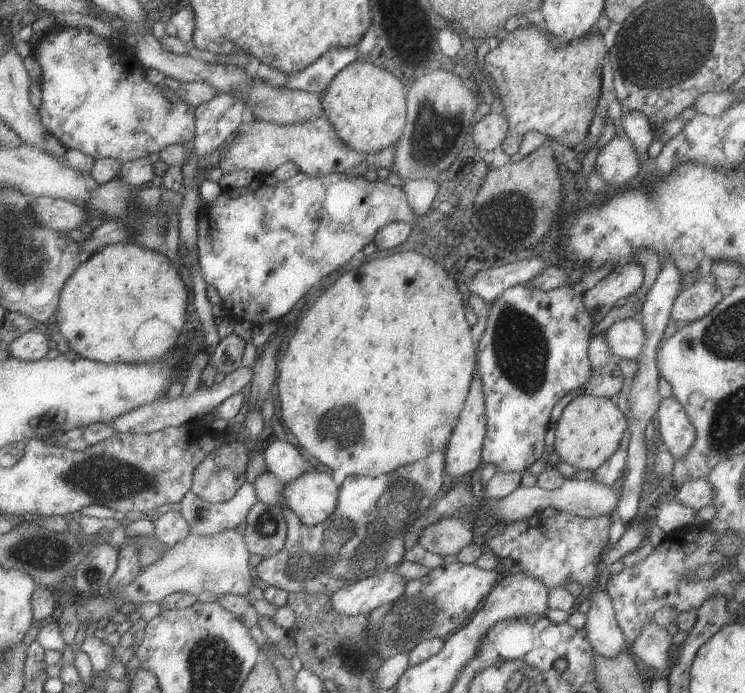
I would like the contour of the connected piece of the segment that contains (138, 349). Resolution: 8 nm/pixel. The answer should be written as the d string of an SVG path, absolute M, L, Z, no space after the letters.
M131 241L111 244L84 258L61 292L59 310L54 319L70 350L85 358L105 364L141 364L157 362L181 343L184 332L192 325L189 290L165 252L147 250Z

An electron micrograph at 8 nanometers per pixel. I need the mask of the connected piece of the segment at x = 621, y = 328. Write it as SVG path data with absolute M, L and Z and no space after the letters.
M638 317L616 320L602 333L609 350L620 359L637 359L641 354L645 335Z

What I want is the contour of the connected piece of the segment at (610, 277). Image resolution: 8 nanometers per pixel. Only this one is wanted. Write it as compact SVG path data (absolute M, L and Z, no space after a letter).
M625 264L612 270L583 295L585 310L591 313L593 324L599 322L619 299L627 299L643 284L641 264Z

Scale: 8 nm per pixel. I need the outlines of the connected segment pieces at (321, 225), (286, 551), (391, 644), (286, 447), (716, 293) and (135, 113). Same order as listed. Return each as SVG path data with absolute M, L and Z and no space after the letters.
M299 172L289 180L277 180L277 176L274 173L256 174L248 186L223 189L213 206L207 207L206 204L203 204L199 214L199 232L197 234L197 252L202 276L208 285L215 286L216 290L220 292L223 297L223 304L227 309L227 315L234 316L237 314L237 318L248 320L253 326L259 326L259 324L264 322L280 322L281 318L289 314L297 306L297 302L305 294L309 294L325 276L331 276L335 270L339 270L341 266L349 264L357 252L361 252L369 242L374 242L376 234L381 228L385 228L387 224L397 221L407 222L407 224L412 225L415 218L416 216L413 214L413 209L409 208L408 197L402 187L390 185L385 180L381 181L378 179L370 182L363 176L355 177L347 176L347 174L327 174L327 176L313 178L313 176L309 176L305 172Z
M431 452L423 460L383 476L346 476L340 486L337 510L323 522L307 526L292 508L284 508L288 538L275 556L266 558L256 567L258 578L288 593L307 592L331 597L349 584L399 566L406 552L403 532L408 531L411 523L432 504L441 486L441 452Z
M456 561L443 563L442 567L429 571L429 574L415 580L405 582L405 591L401 598L375 608L369 612L369 628L367 634L383 642L383 650L379 650L381 660L397 656L402 652L411 652L422 640L443 638L449 632L460 631L465 620L473 614L475 606L482 603L489 591L497 584L497 570L485 570L477 565L463 564Z
M277 440L266 448L266 462L271 471L285 486L297 480L303 472L312 470L312 466L303 458L303 450L293 444Z
M695 281L675 298L670 310L670 320L682 325L701 318L713 310L724 293L714 282L708 284Z
M54 25L52 28L47 29L35 44L32 45L34 48L31 50L35 58L39 60L41 68L43 68L43 82L41 83L42 99L39 105L38 111L40 112L43 124L49 128L49 131L57 137L66 147L74 148L82 153L89 154L93 159L105 159L105 158L117 158L119 162L129 162L131 160L137 160L141 158L147 158L151 156L153 152L161 152L163 148L171 146L171 144L187 144L195 139L195 132L197 132L196 123L196 106L186 103L185 101L171 102L163 96L162 89L165 84L160 82L158 84L151 84L147 82L147 74L143 64L139 62L139 58L136 57L135 52L131 53L127 48L117 48L113 43L113 39L104 38L91 31L90 28L85 26L68 26L66 28Z

